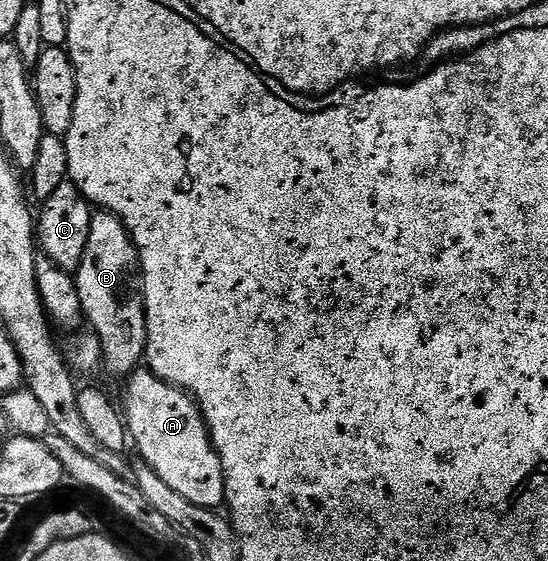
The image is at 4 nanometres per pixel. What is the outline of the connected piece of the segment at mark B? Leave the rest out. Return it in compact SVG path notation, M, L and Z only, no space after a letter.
M108 212L94 213L91 220L91 232L87 236L87 248L83 260L75 271L75 281L79 300L82 302L84 321L91 327L92 333L101 345L103 371L113 378L128 379L142 365L145 356L145 292L141 280L141 259L137 256L137 245L126 232L119 218Z

